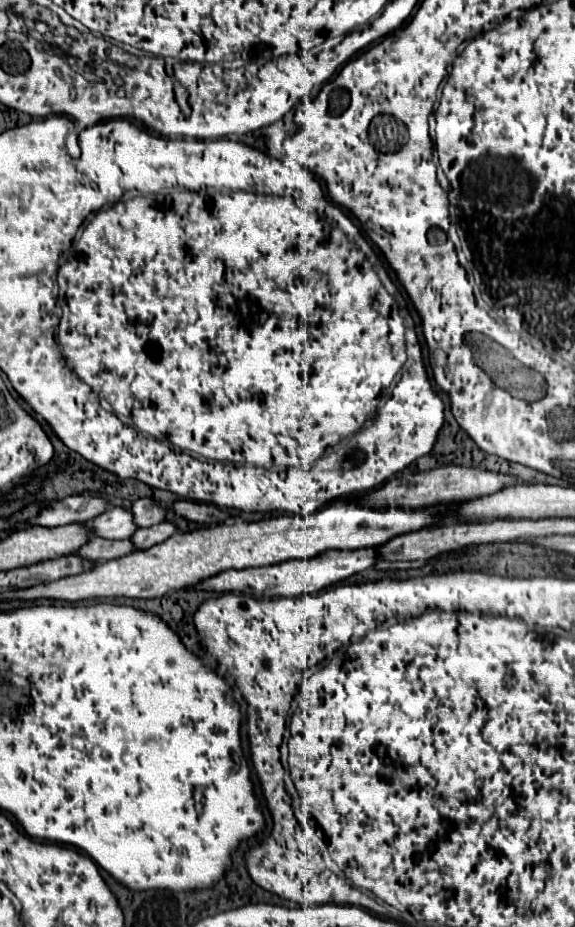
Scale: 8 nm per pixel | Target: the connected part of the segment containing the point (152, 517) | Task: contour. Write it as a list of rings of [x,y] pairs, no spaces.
[[[138,499],[132,505],[132,519],[138,527],[150,527],[156,523],[162,523],[166,517],[166,509],[156,503],[154,499]]]

